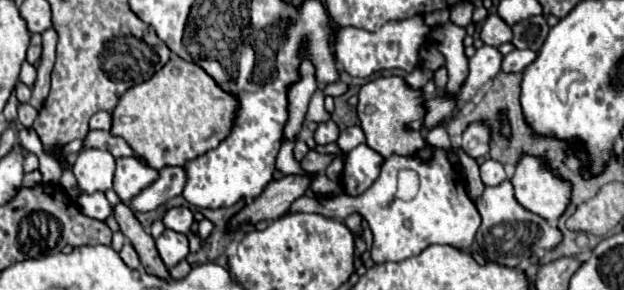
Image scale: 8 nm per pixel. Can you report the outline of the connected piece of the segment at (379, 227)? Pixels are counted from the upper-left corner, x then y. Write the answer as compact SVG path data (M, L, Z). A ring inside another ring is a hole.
M434 149L432 163L420 163L420 159L408 159L392 155L384 161L378 179L368 191L358 197L346 193L332 197L300 197L292 203L290 213L320 213L336 221L344 221L348 213L360 213L372 231L372 259L374 263L386 261L404 261L418 255L424 247L432 243L452 245L458 249L470 249L474 235L480 227L480 215L470 201L460 173L448 163L448 155L442 149ZM414 165L414 171L420 177L420 191L414 199L402 201L396 197L396 175L402 167Z

